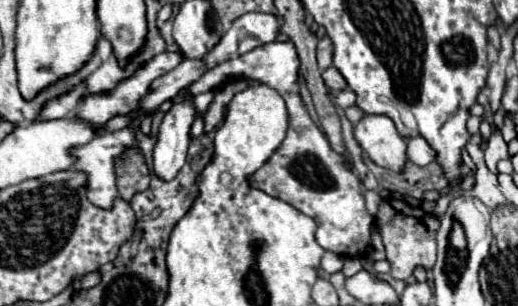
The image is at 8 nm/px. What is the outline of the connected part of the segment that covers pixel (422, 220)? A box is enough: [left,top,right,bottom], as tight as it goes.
[375,200,439,280]

